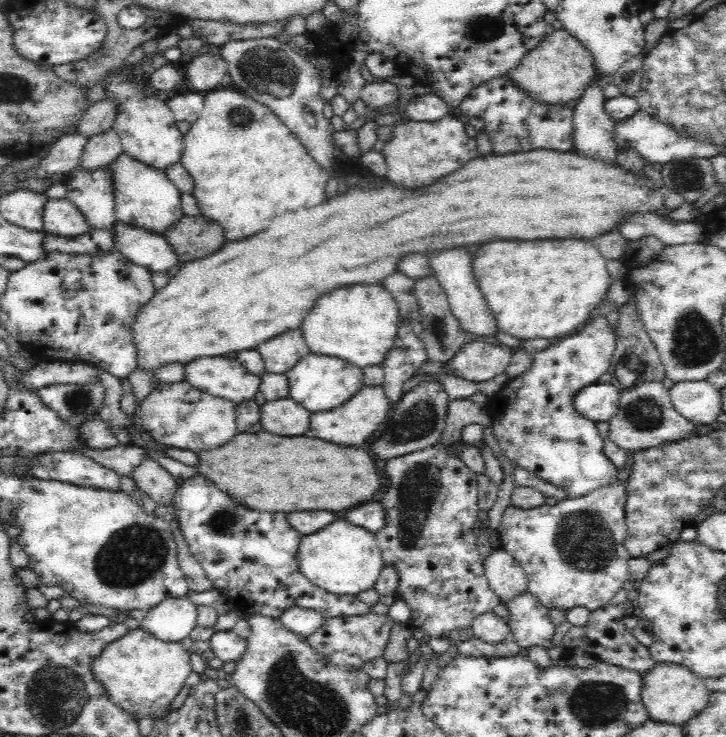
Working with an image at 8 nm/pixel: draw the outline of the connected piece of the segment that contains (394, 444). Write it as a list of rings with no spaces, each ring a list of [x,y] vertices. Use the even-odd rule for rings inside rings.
[[[426,382],[416,386],[411,392],[404,392],[401,400],[390,403],[388,413],[390,418],[384,418],[386,428],[380,432],[380,436],[370,442],[368,452],[378,460],[390,460],[411,452],[421,451],[423,448],[432,446],[441,441],[445,430],[445,418],[449,404],[448,396],[443,392],[438,382]]]

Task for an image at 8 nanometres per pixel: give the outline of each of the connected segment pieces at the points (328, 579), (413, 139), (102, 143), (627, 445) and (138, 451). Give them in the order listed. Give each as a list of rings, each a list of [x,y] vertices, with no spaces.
[[[344,520],[330,524],[326,530],[301,535],[296,548],[298,571],[317,587],[335,595],[355,595],[372,589],[384,566],[382,551],[374,533],[358,526],[350,526]]]
[[[451,115],[432,122],[400,118],[392,125],[391,136],[381,150],[386,160],[387,173],[384,177],[396,186],[413,188],[428,186],[432,184],[432,180],[438,180],[440,176],[448,176],[454,170],[462,168],[478,156],[476,139],[466,133],[464,125]]]
[[[114,129],[87,138],[78,164],[80,171],[92,172],[110,165],[123,151]]]
[[[639,380],[632,387],[623,389],[619,395],[619,410],[608,420],[608,423],[610,425],[610,433],[607,439],[629,452],[640,450],[640,448],[672,444],[679,439],[688,439],[696,428],[693,423],[690,423],[688,419],[673,408],[669,389],[661,381]]]
[[[117,445],[114,448],[106,450],[96,450],[92,447],[86,447],[82,452],[88,458],[95,460],[98,464],[114,470],[121,477],[132,477],[135,468],[148,458],[146,451],[142,447],[129,445]]]

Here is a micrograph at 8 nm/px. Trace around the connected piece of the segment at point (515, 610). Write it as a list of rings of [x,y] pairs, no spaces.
[[[524,590],[501,603],[509,612],[510,638],[522,651],[539,645],[544,649],[552,646],[555,626],[548,619],[548,609],[531,592]]]

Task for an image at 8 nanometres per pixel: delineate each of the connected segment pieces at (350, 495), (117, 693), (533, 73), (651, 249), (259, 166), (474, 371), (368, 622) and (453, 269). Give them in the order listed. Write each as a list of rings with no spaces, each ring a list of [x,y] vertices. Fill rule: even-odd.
[[[262,432],[262,440],[260,440],[260,434],[236,434],[224,446],[214,450],[204,450],[196,455],[200,458],[200,462],[196,462],[196,466],[193,467],[198,470],[198,474],[214,482],[232,500],[260,512],[300,512],[308,508],[320,508],[332,512],[348,510],[362,502],[368,502],[382,488],[380,474],[376,472],[372,458],[364,450],[344,448],[304,436],[288,438],[288,436],[274,436],[270,432]]]
[[[139,626],[106,645],[92,660],[90,671],[113,705],[136,720],[151,716],[155,721],[171,713],[170,705],[180,694],[188,675],[193,674],[190,655],[191,651],[184,650],[178,642],[163,642]]]
[[[561,29],[550,30],[544,35],[540,44],[536,44],[519,61],[516,68],[508,71],[506,75],[514,83],[514,87],[524,91],[536,103],[564,105],[568,100],[574,100],[584,92],[584,88],[596,78],[596,69],[588,50]]]
[[[653,236],[645,237],[638,241],[627,241],[626,244],[624,244],[624,248],[622,248],[622,256],[620,256],[619,260],[626,268],[626,274],[628,274],[629,270],[647,267],[650,263],[658,260],[664,248],[666,248],[666,246]]]
[[[226,86],[205,93],[203,111],[191,123],[182,142],[179,162],[193,180],[196,207],[202,216],[222,227],[225,242],[258,234],[268,228],[274,216],[290,212],[290,208],[312,208],[326,200],[326,180],[330,176],[327,170],[312,159],[308,149],[267,106]]]
[[[468,340],[462,348],[456,352],[449,362],[443,364],[444,369],[453,376],[472,382],[484,382],[503,374],[511,362],[514,352],[506,347],[496,346],[482,340]]]
[[[369,612],[362,616],[326,619],[307,639],[308,645],[338,668],[362,668],[365,662],[383,656],[393,620],[387,614]]]
[[[452,248],[452,250],[444,250],[444,252],[436,252],[430,256],[431,270],[443,286],[451,311],[454,313],[456,320],[460,323],[462,330],[474,336],[496,336],[499,332],[496,319],[490,316],[492,311],[488,308],[483,294],[479,289],[476,277],[473,275],[472,256],[464,254],[466,248]]]

